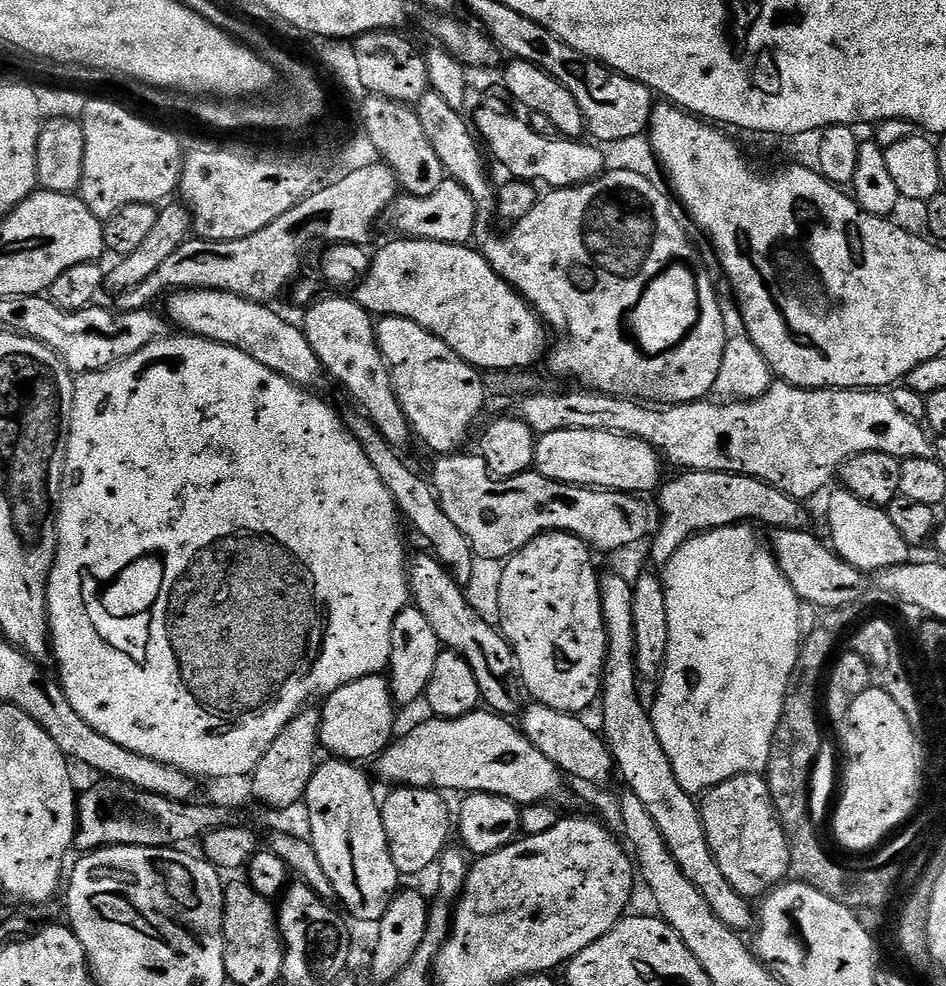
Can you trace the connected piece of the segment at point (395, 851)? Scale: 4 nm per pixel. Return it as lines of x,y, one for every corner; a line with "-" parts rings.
407,786
397,787
392,790
388,797
383,797
380,813
382,822
386,826
386,838
390,846
390,854
394,858
394,866
401,874
417,874
426,866
437,863
446,848
449,847
448,835
454,832
454,816
448,813
448,804
443,800
437,789
431,788
410,788

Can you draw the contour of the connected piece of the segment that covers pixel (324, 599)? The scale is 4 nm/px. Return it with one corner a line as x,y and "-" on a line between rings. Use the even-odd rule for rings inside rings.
172,334
167,338
155,340
150,346
138,350
138,354
126,358
122,363
115,364
112,368
103,368
100,372
86,372
77,375
72,389
74,390
72,413
70,414
68,434
64,446
64,477
60,479
60,495
54,505
56,513
56,561
52,563
52,573
48,579
50,652
53,657
56,655
56,668
60,671
59,687
64,689
70,706
74,706
74,710
78,710
80,717
86,722
90,722
90,726
94,730
98,730
98,734
110,738
110,742
118,742
118,746
122,746
126,750
134,750
134,754
142,754
146,758
154,758
158,762
174,766
193,778
205,776
208,780
232,780
235,776
247,777
256,769
258,762
262,762
266,750
270,750
274,738
278,738
278,734
287,724
288,717
300,713
305,705
311,701
308,699
316,691
320,691
321,697
326,698
331,692
338,690
344,684
360,680
363,676
375,676
381,671
380,652
376,649
376,644
383,645
386,636
383,631
381,633
372,632
372,616
379,620
383,626
389,625
394,614
400,611
402,603
407,601
410,596
410,580
406,575
406,556
404,560
404,536
400,533
402,517
396,503
390,498
390,490
386,490
386,486
382,486
382,482
378,478
378,470
374,470
374,466
370,466
370,458
366,458
362,446
352,437
345,421
336,417
335,410
326,401
319,400
316,394
311,391
302,389
286,378
274,374
274,370
270,370
266,366
262,366
262,362
250,358
250,354
246,354
229,344
219,344
213,340
191,334
-
67,563
73,564
80,576
64,572
68,568
-
128,644
148,644
148,652
144,648
132,648
128,652
128,660
127,654
124,653
-
323,656
325,662
328,663
328,680
302,680
299,682
295,694
284,692
288,688
288,676
294,675
296,668
303,666
304,660
308,660
310,667
316,668
-
127,664
134,669
132,676
120,676

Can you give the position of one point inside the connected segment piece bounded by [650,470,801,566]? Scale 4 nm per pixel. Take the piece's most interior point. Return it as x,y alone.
693,502

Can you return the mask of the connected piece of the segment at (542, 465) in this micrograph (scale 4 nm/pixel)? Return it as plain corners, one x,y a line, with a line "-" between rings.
554,430
536,441
535,471
547,480
598,488
605,492
644,494
661,483
661,457
655,448
633,436
602,430

